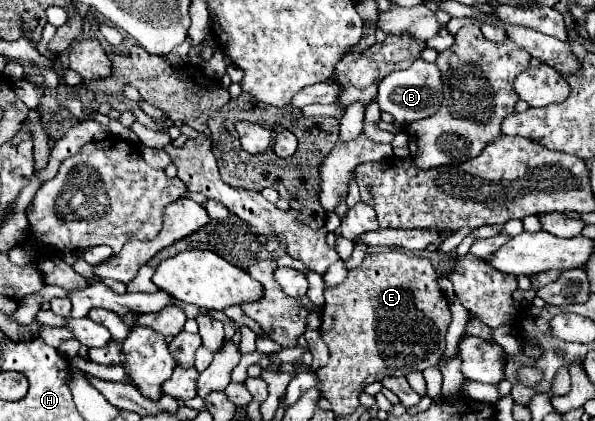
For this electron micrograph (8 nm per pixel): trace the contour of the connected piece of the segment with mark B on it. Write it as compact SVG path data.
M415 60L409 68L391 72L379 82L377 104L383 112L389 112L397 124L411 124L421 118L429 118L441 108L441 74L435 64Z

